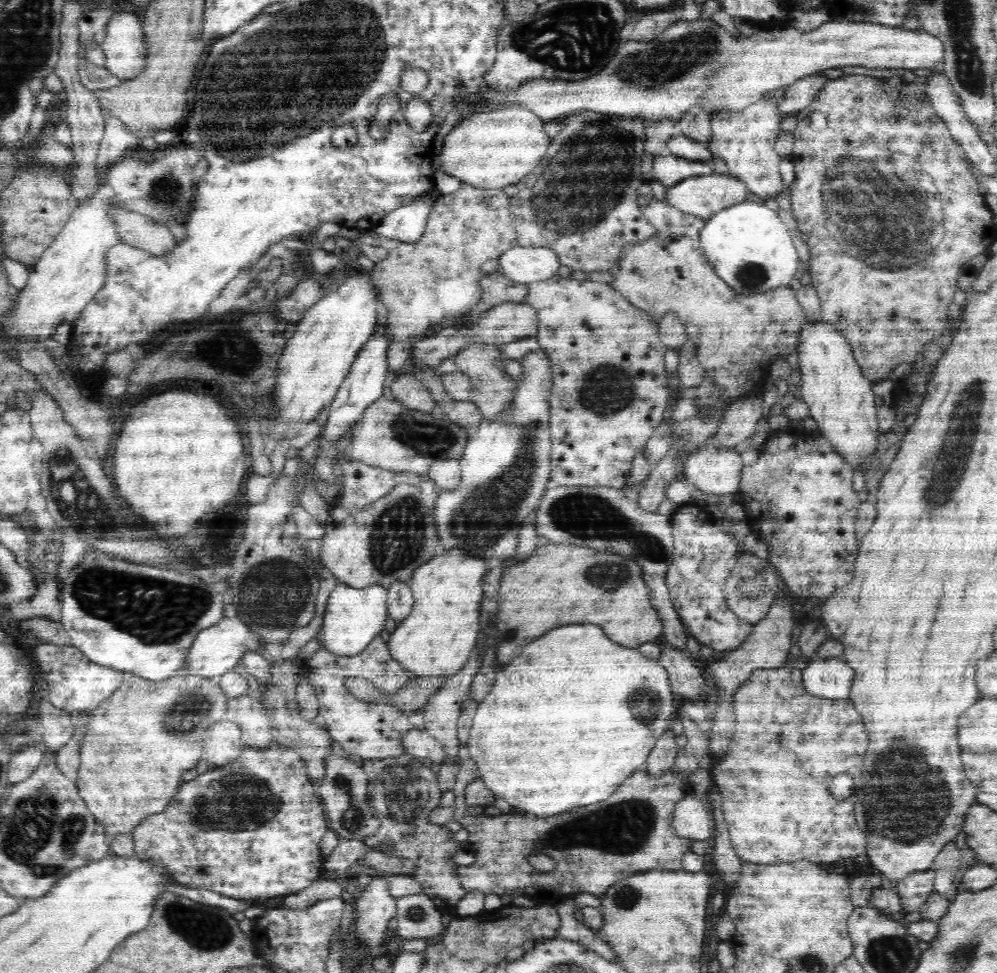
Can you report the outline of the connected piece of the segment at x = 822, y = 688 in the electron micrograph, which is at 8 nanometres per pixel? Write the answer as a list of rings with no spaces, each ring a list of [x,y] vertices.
[[[841,657],[814,658],[801,665],[804,690],[828,700],[848,698],[854,675],[855,670]]]

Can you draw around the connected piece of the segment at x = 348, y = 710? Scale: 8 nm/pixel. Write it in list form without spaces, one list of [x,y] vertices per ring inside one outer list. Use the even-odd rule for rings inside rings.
[[[374,637],[356,656],[340,656],[320,648],[301,669],[302,675],[306,675],[314,685],[319,702],[319,715],[324,718],[333,742],[340,743],[348,753],[358,754],[363,759],[387,759],[406,753],[400,743],[400,735],[405,735],[413,725],[408,717],[402,715],[403,711],[391,708],[387,703],[357,699],[344,683],[346,678],[365,678],[384,695],[396,694],[402,686],[411,684],[411,673],[391,657],[387,642],[382,637]]]

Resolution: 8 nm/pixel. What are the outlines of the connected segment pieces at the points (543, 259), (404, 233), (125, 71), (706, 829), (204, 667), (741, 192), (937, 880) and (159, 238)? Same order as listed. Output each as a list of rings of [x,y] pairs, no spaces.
[[[517,244],[505,251],[498,258],[499,270],[520,284],[552,278],[561,265],[558,255],[546,246],[523,247]]]
[[[424,196],[396,208],[374,228],[376,234],[384,238],[393,238],[400,242],[416,242],[422,238],[432,206],[438,196]]]
[[[125,12],[116,14],[105,31],[106,39],[101,48],[105,53],[106,69],[114,77],[136,78],[144,70],[149,54],[141,16]]]
[[[694,796],[681,798],[675,806],[672,826],[680,837],[692,840],[706,840],[710,838],[710,817],[708,808],[702,800]]]
[[[238,617],[220,619],[218,623],[210,626],[210,628],[200,631],[194,637],[192,644],[180,672],[184,675],[204,678],[219,678],[228,670],[236,668],[238,661],[241,660],[246,651],[265,653],[264,642],[248,628],[246,622],[242,622]]]
[[[715,172],[709,175],[685,178],[683,181],[678,182],[678,184],[667,187],[665,193],[665,201],[670,206],[705,220],[716,214],[716,212],[720,212],[720,210],[734,206],[739,202],[744,202],[746,199],[748,200],[750,194],[746,185],[739,178]]]
[[[954,839],[946,842],[940,854],[935,858],[930,870],[935,871],[933,892],[941,894],[944,898],[953,901],[961,891],[958,885],[958,876],[964,867],[960,866],[960,849],[956,847]]]
[[[112,206],[110,215],[123,242],[146,250],[154,257],[166,257],[173,252],[176,239],[167,226],[154,224],[148,216],[124,210],[119,206]]]

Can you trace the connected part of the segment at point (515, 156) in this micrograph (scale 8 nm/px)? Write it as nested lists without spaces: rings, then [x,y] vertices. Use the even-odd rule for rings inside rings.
[[[517,104],[505,107],[503,110],[489,111],[488,114],[470,113],[464,115],[463,118],[468,118],[468,120],[461,118],[458,126],[448,133],[440,154],[431,157],[432,165],[434,165],[434,170],[452,174],[460,178],[462,182],[468,182],[478,188],[502,189],[506,184],[516,184],[518,180],[522,180],[526,174],[530,174],[538,166],[540,160],[548,152],[548,146],[552,140],[544,130],[546,122],[540,120],[533,111]]]

